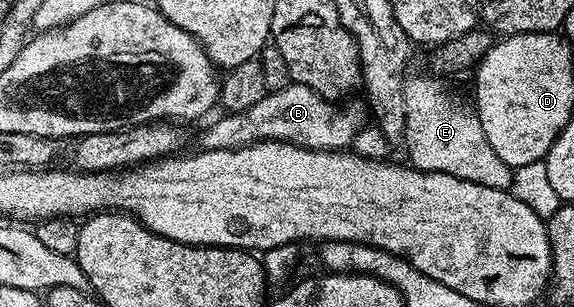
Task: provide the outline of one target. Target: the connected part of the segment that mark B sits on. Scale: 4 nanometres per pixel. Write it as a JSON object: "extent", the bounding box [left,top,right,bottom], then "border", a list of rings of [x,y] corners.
{"extent":[196,83,368,151],"border":[[[293,83],[267,91],[260,103],[252,103],[248,111],[222,115],[202,134],[197,134],[196,145],[199,150],[220,151],[221,149],[239,149],[257,141],[287,141],[305,149],[345,150],[353,146],[354,137],[362,126],[367,124],[368,113],[358,105],[331,103],[319,93],[303,85]]]}

